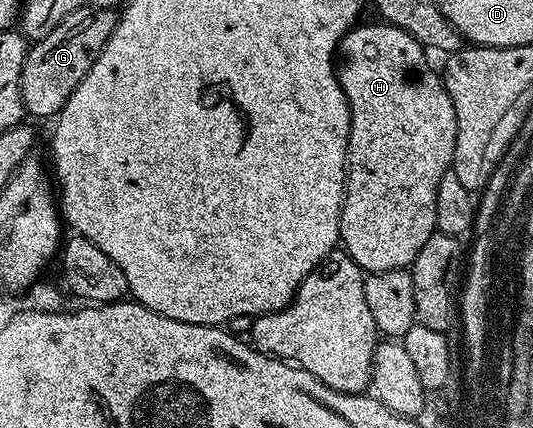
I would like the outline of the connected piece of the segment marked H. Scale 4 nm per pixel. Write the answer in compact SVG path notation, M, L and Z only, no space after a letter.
M386 22L378 23L360 23L343 37L341 63L337 68L339 85L343 87L343 93L351 111L351 129L349 130L349 142L347 143L347 186L343 194L339 238L342 251L346 252L352 262L367 274L388 272L398 268L410 269L412 262L415 261L417 254L421 250L421 246L425 246L425 242L429 242L429 238L436 232L437 186L441 186L441 178L452 167L455 158L455 143L457 142L457 114L453 110L453 102L449 98L447 87L443 84L442 75L438 71L434 72L431 69L431 64L427 61L428 53L423 45L418 44L409 33L397 26Z

